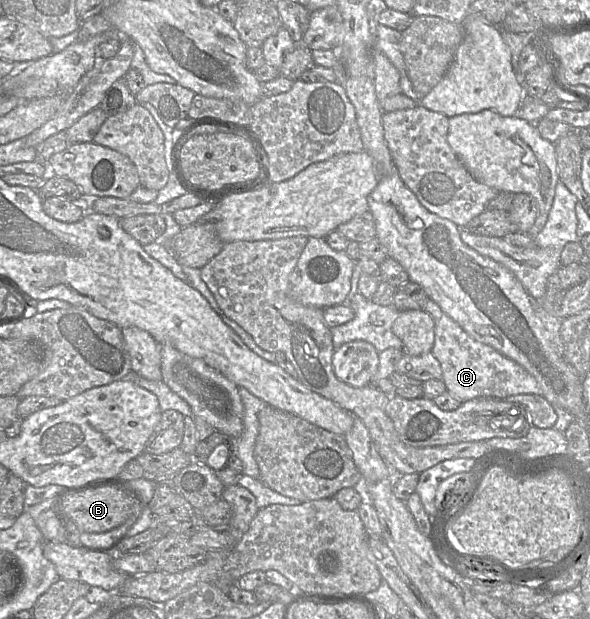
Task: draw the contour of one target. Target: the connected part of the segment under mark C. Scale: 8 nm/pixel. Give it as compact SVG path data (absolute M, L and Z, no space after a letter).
M427 300L423 310L431 315L435 324L434 344L430 352L440 363L442 380L454 398L463 403L476 398L505 399L517 394L541 395L541 389L531 374L493 347L472 338L433 300Z

